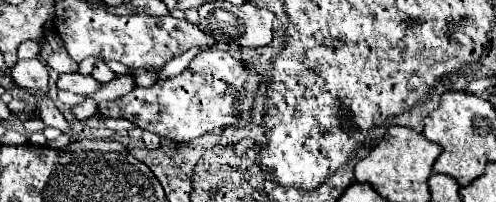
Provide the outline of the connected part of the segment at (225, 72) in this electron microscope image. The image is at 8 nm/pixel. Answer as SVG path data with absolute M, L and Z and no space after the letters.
M206 49L196 55L180 75L158 79L152 87L134 87L134 91L116 101L118 111L110 111L110 105L100 105L98 111L102 117L116 113L138 123L144 131L188 143L196 139L196 131L212 133L226 127L246 127L252 117L252 105L260 83L262 75L254 67L234 59L224 49Z

